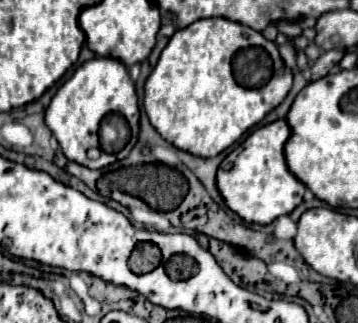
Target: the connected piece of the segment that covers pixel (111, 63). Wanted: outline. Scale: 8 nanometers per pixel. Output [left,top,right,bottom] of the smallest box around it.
[45,58,139,168]

